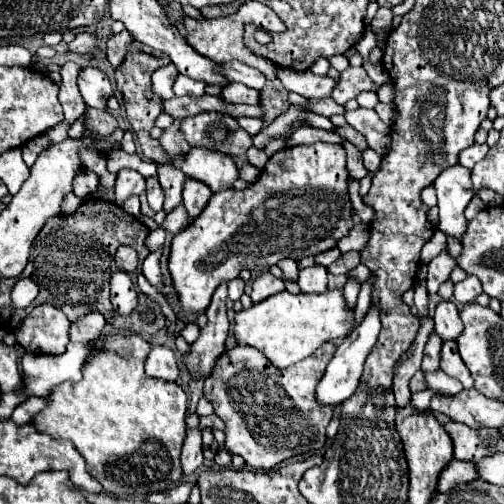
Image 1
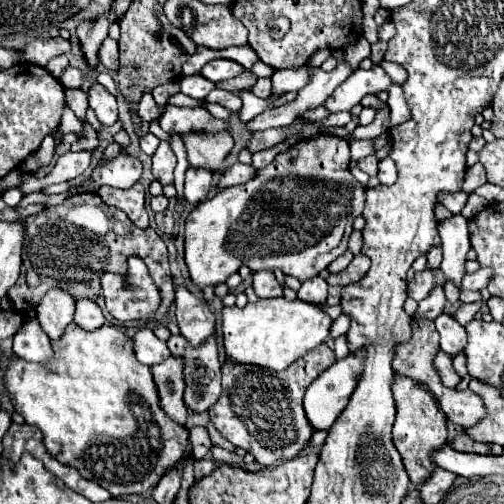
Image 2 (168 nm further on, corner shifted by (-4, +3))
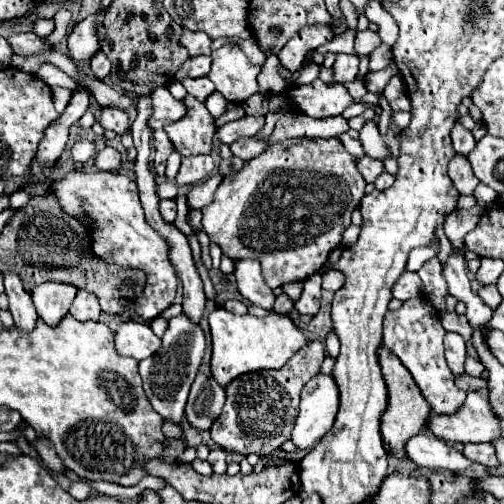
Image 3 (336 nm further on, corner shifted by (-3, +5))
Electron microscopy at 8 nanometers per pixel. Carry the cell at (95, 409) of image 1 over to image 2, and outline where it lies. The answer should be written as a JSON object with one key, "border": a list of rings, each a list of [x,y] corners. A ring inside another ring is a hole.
{"border":[[[70,323],[64,335],[52,341],[52,349],[54,355],[46,363],[30,363],[12,353],[4,387],[14,411],[20,413],[28,425],[36,425],[42,431],[46,449],[60,463],[70,463],[84,479],[102,485],[112,497],[142,495],[156,487],[162,475],[184,457],[188,431],[160,409],[152,373],[146,365],[136,361],[132,339],[114,325],[84,331],[76,323]]]}

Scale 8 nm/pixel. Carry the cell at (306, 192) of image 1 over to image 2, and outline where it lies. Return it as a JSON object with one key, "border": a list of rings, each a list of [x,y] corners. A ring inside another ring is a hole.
{"border":[[[318,135],[304,139],[282,151],[274,161],[260,169],[250,181],[226,187],[212,199],[202,201],[186,219],[186,265],[192,281],[202,289],[204,285],[224,283],[242,265],[252,271],[282,269],[298,281],[306,281],[324,271],[336,257],[346,251],[352,223],[362,215],[366,189],[348,171],[350,143],[334,135]]]}

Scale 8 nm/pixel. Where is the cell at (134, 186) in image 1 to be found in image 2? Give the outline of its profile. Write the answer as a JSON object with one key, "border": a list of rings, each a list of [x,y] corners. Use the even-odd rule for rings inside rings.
{"border":[[[118,153],[116,157],[98,163],[86,181],[82,181],[80,185],[70,185],[68,193],[74,191],[94,193],[102,185],[128,189],[140,179],[140,175],[142,175],[142,163],[128,153]]]}

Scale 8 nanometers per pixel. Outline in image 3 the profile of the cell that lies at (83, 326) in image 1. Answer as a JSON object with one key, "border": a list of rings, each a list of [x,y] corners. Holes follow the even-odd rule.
{"border":[[[79,291],[75,301],[71,303],[71,311],[69,311],[77,321],[97,321],[101,315],[99,309],[99,301],[97,297],[93,297],[93,293],[85,293]]]}

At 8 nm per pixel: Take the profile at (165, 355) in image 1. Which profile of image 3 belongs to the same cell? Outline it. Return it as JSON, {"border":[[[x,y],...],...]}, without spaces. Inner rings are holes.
{"border":[[[127,321],[117,329],[115,345],[123,357],[133,357],[141,361],[157,353],[157,349],[161,347],[161,339],[153,333],[149,325]]]}

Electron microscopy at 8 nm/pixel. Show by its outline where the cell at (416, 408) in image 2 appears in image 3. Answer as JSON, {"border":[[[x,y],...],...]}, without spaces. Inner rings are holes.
{"border":[[[379,349],[379,361],[381,361],[381,371],[387,383],[387,391],[389,391],[389,409],[385,411],[385,417],[381,421],[381,437],[387,443],[387,449],[397,457],[397,459],[405,459],[405,443],[407,439],[411,439],[413,435],[427,431],[427,421],[431,417],[431,405],[427,405],[425,397],[421,395],[421,391],[417,389],[417,383],[413,381],[411,373],[405,369],[405,365],[401,365],[401,361],[397,361],[397,357],[393,357],[393,353],[389,353],[389,349]]]}

